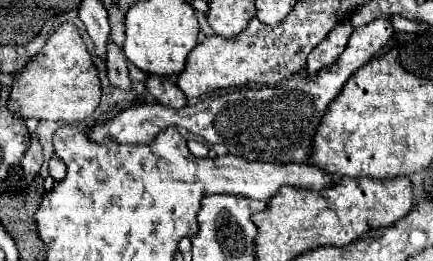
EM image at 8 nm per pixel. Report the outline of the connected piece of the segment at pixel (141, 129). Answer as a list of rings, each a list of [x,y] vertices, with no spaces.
[[[380,17],[368,25],[362,25],[352,31],[348,45],[340,59],[330,67],[320,69],[314,75],[294,75],[276,87],[260,87],[226,93],[222,97],[208,97],[200,103],[186,105],[182,109],[162,107],[156,103],[132,105],[118,113],[118,117],[108,119],[102,125],[90,127],[90,141],[96,143],[122,143],[122,145],[148,145],[168,127],[184,127],[208,143],[224,143],[228,151],[236,157],[244,157],[248,161],[266,161],[276,165],[288,163],[308,163],[314,151],[314,135],[328,111],[330,101],[338,97],[350,75],[366,65],[394,35],[390,21]]]

